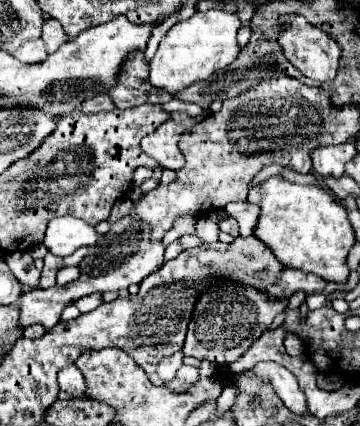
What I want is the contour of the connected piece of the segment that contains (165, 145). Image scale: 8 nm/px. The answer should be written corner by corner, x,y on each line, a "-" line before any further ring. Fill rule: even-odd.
171,113
171,117
159,129
155,129
141,141
141,147
161,167
179,171
185,165
185,159
177,147
177,141
195,123
197,123
195,117
187,117
185,113

